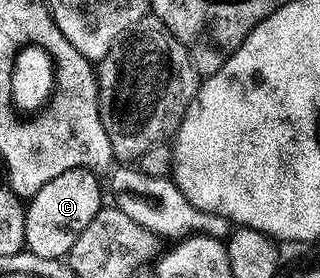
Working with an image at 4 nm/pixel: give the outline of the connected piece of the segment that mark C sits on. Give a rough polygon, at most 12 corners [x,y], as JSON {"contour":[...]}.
{"contour":[[65,170],[25,204],[26,251],[63,260],[104,207],[100,177]]}

